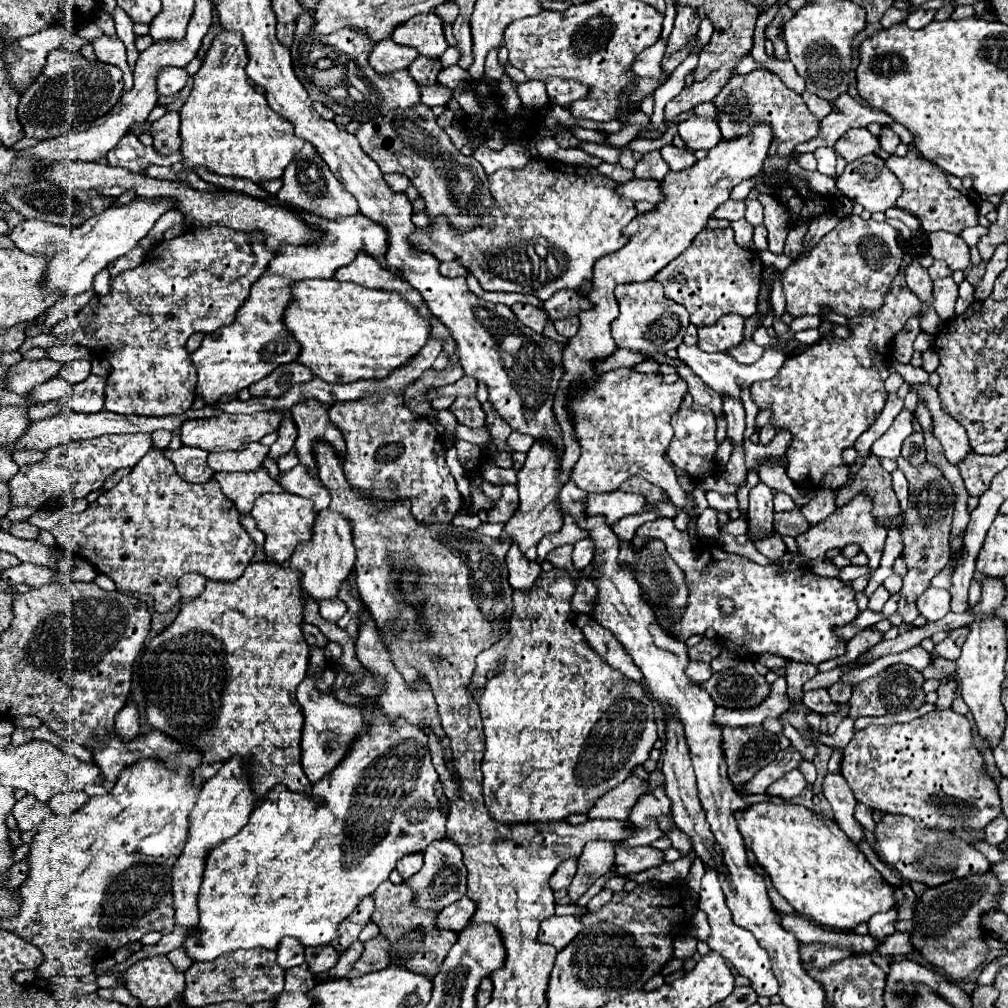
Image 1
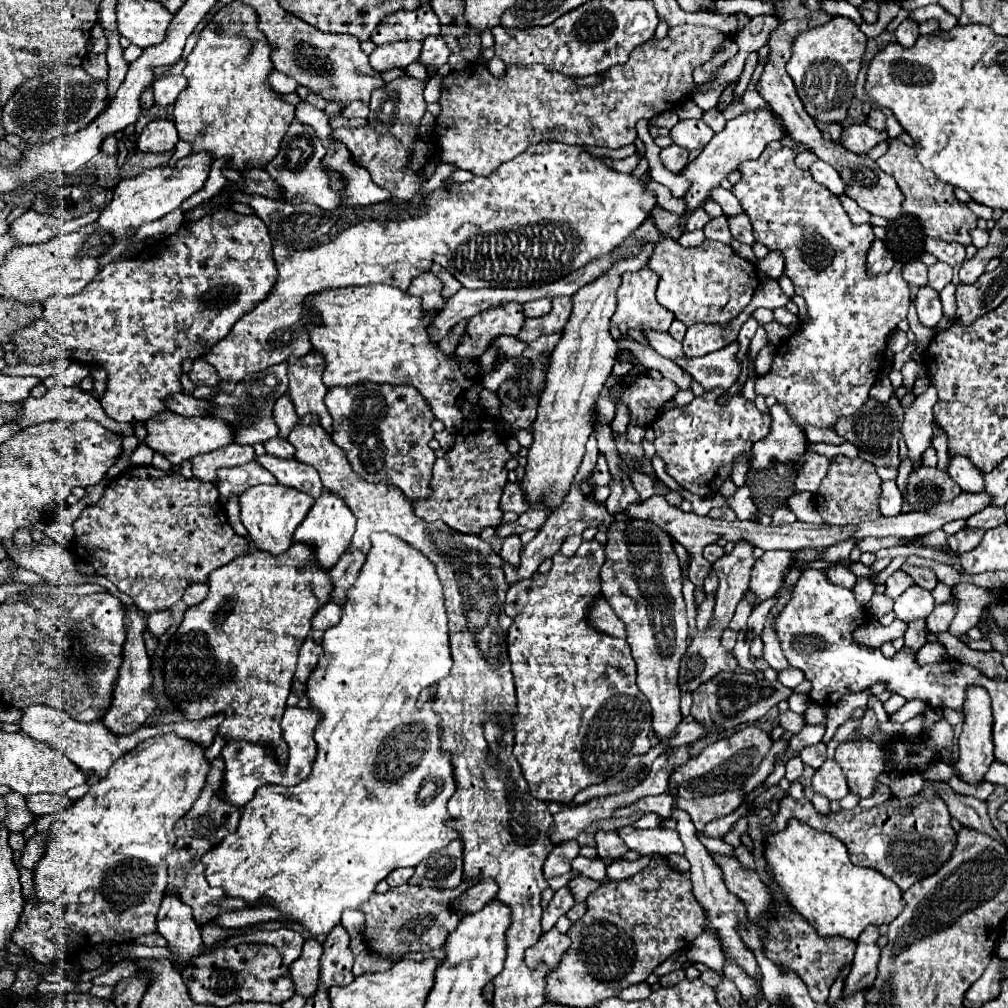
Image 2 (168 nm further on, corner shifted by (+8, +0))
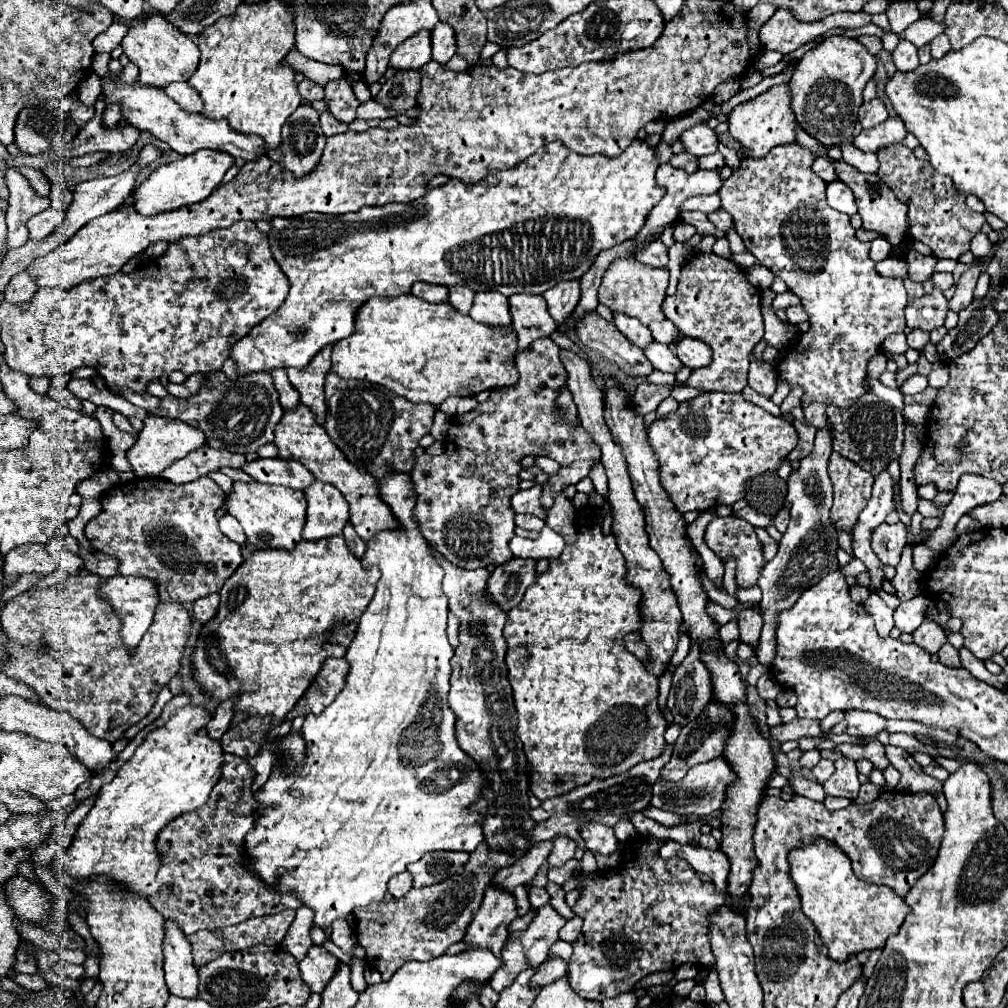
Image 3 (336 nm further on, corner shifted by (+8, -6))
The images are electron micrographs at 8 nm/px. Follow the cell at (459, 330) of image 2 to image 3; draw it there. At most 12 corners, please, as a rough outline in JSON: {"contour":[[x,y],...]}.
{"contour":[[466,285],[449,287],[448,302],[466,315],[474,291]]}

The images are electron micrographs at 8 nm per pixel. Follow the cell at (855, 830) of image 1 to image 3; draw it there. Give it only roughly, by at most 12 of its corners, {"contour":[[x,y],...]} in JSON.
{"contour":[[840,757],[826,795],[854,799],[860,789],[856,763]]}

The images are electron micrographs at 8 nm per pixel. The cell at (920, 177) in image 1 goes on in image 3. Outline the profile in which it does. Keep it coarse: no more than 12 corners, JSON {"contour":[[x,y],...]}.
{"contour":[[902,143],[878,153],[880,179],[938,259],[958,259],[984,215],[952,179]]}

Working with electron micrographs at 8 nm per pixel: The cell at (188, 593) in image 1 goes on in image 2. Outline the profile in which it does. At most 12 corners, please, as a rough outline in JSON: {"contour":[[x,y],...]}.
{"contour":[[204,583],[188,587],[182,601],[188,607],[202,603],[208,595]]}

